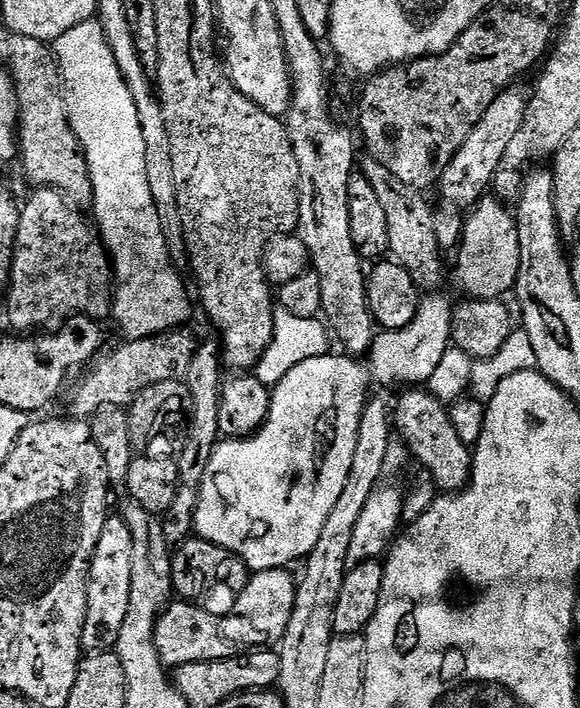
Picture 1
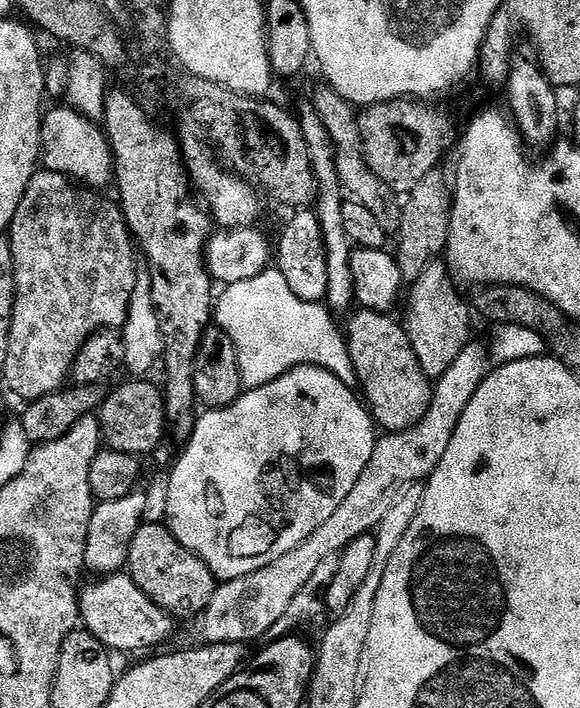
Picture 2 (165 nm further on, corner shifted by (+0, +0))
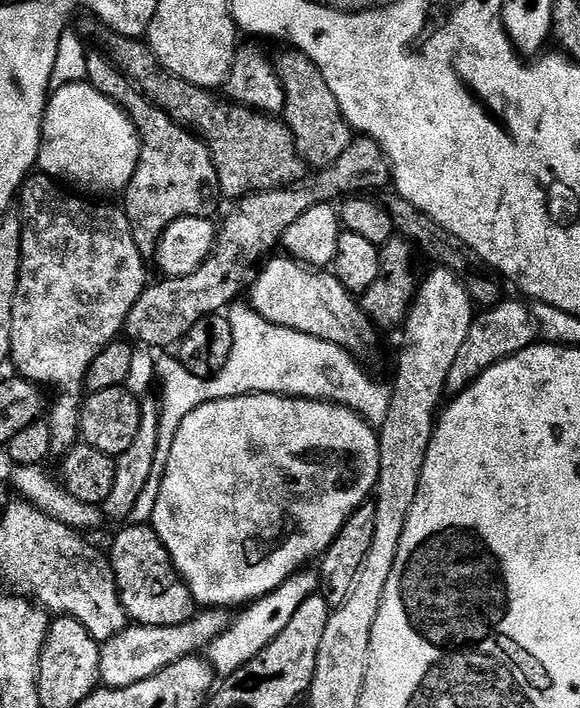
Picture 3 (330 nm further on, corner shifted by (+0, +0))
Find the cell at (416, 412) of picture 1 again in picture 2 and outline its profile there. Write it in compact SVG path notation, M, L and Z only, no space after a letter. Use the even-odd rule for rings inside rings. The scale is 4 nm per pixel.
M360 308L347 317L348 328L346 324L348 353L354 362L359 391L362 396L364 391L364 396L368 399L368 408L373 416L371 419L381 429L384 427L385 433L413 428L426 414L434 387L433 381L428 381L428 376L416 357L417 345L409 338L403 323L394 317L395 315L386 312Z

